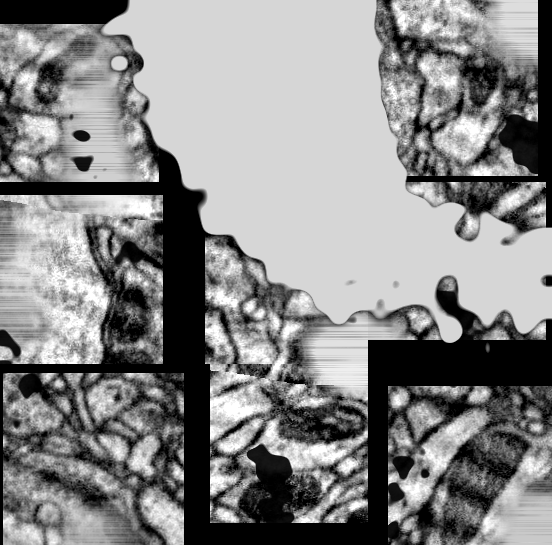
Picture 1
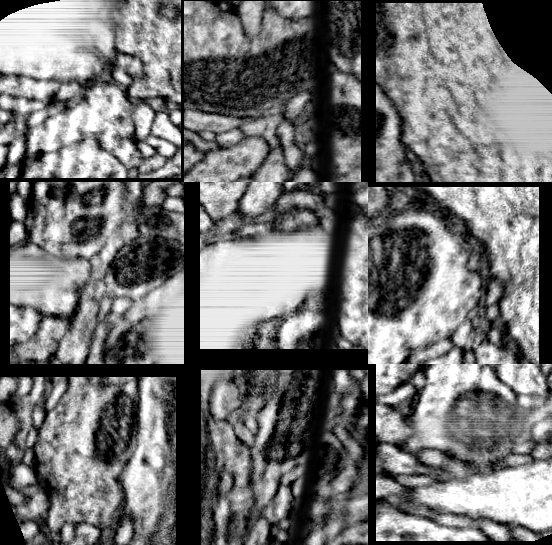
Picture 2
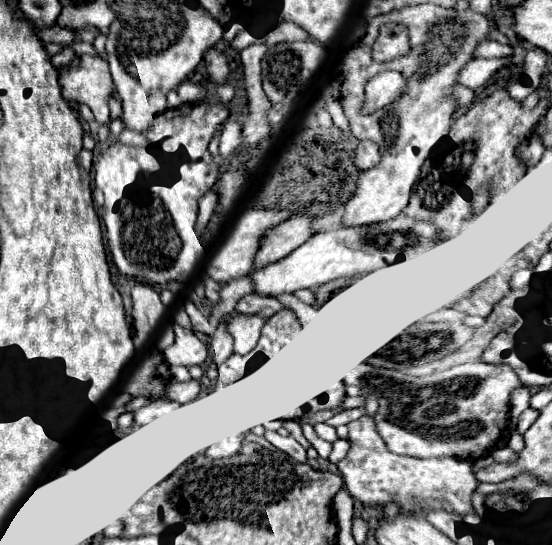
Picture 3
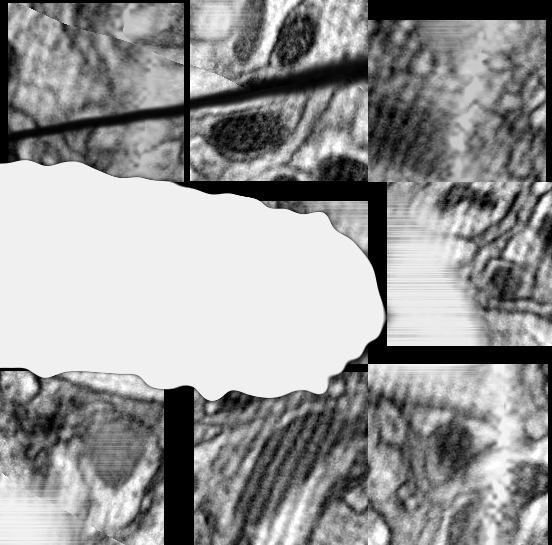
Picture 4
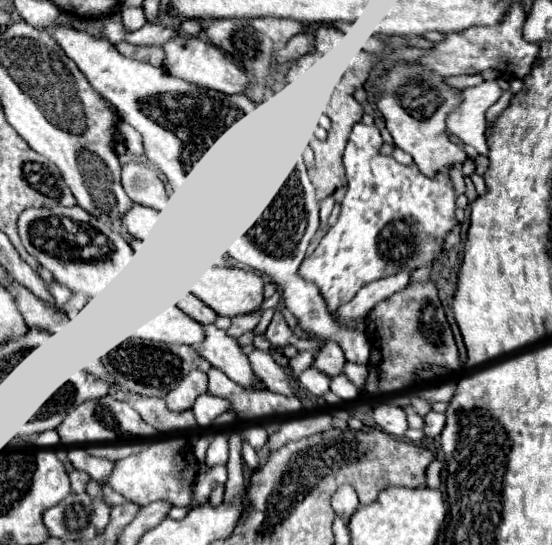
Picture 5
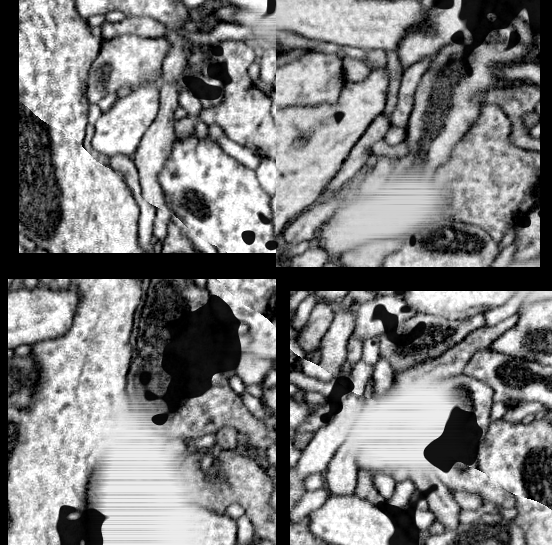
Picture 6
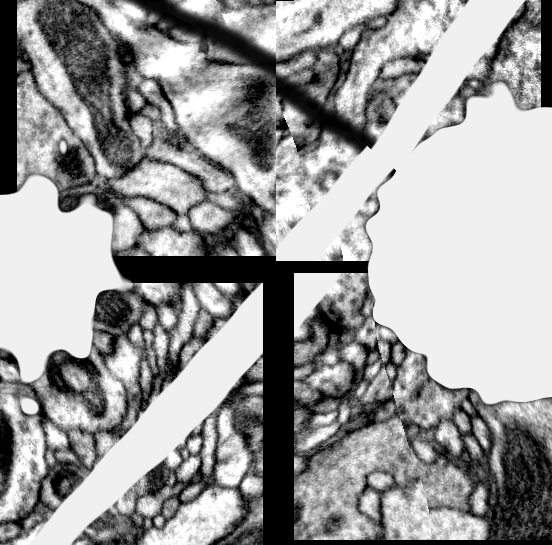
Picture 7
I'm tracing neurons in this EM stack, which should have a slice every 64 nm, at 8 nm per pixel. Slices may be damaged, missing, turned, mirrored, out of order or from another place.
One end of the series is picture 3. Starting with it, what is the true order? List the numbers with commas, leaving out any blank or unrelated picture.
3, 2, 4, 5, 1, 7, 6

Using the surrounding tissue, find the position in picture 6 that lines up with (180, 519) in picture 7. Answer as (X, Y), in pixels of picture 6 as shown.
(387, 529)

